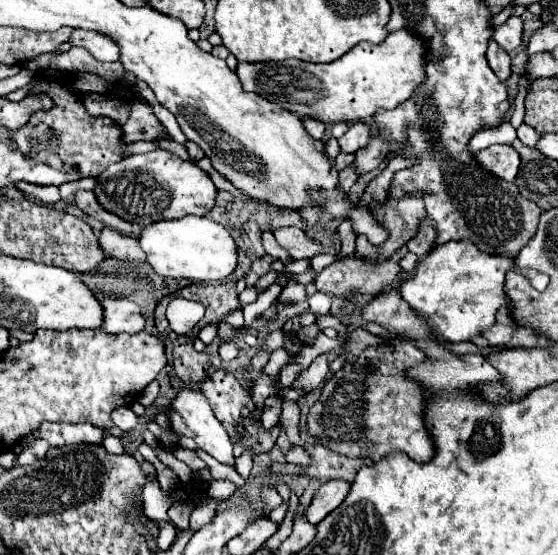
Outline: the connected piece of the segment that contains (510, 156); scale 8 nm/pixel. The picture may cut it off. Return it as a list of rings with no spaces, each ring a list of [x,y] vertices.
[[[490,145],[482,151],[476,151],[474,155],[488,173],[504,181],[514,181],[520,167],[520,155],[514,151],[512,145]]]

